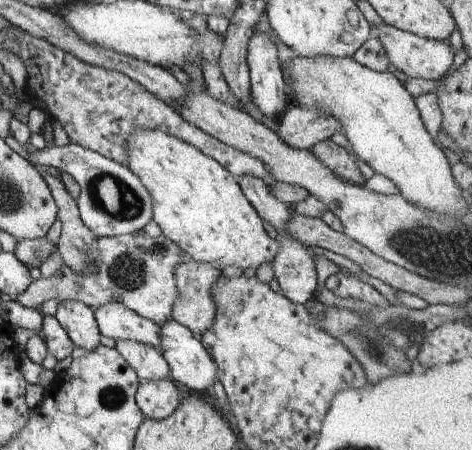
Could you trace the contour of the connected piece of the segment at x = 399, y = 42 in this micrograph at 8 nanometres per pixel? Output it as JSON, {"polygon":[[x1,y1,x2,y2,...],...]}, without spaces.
{"polygon":[[384,21,371,28,371,36,377,38,381,46,385,48,389,64,392,64,397,71,403,72,409,78,441,81,446,71,453,64,454,52,448,40,429,40,428,38,415,36,415,34,402,31]]}

